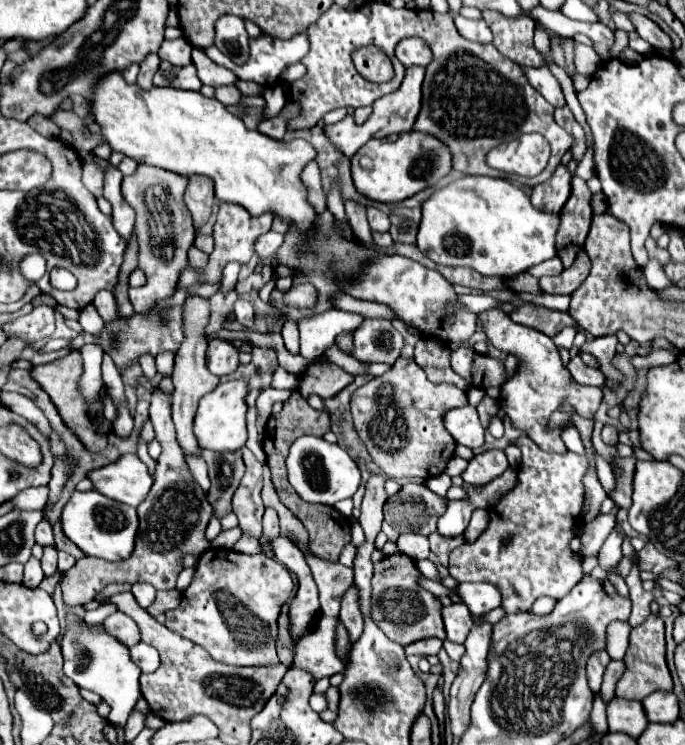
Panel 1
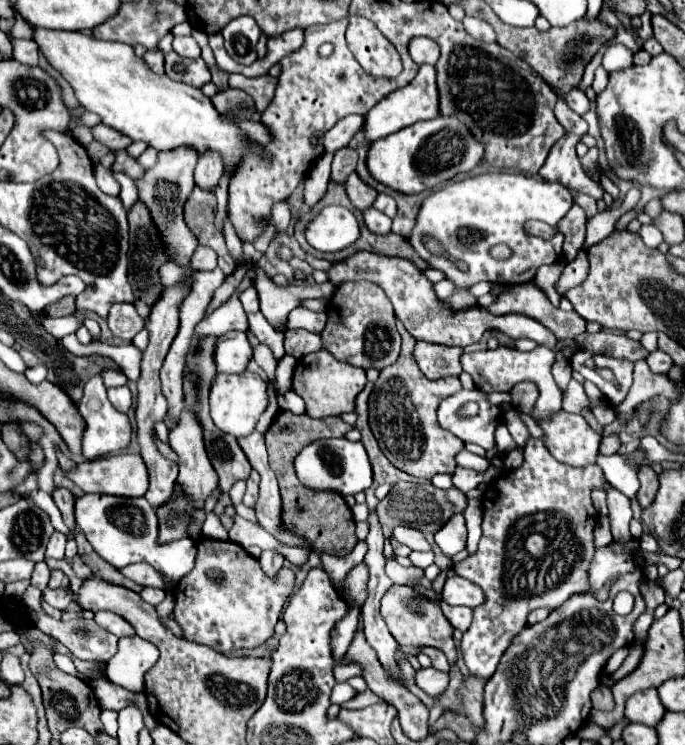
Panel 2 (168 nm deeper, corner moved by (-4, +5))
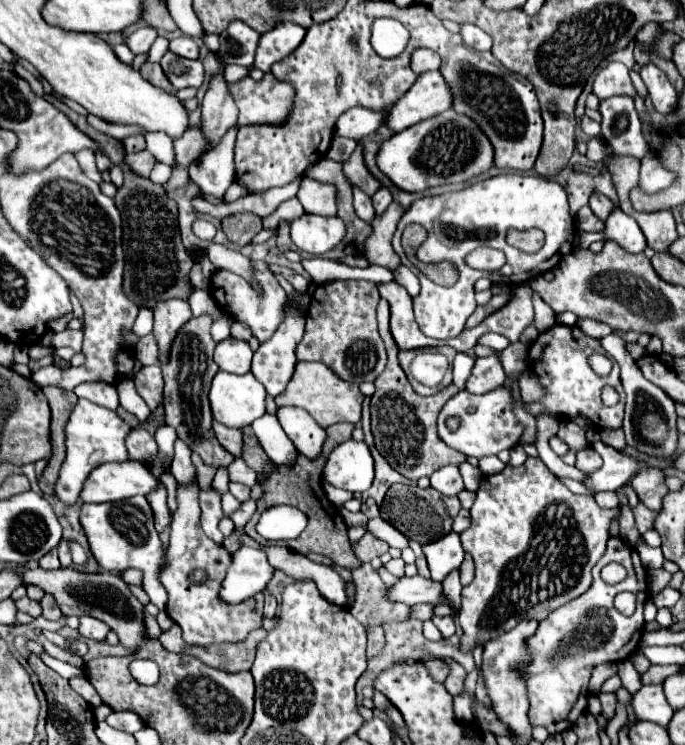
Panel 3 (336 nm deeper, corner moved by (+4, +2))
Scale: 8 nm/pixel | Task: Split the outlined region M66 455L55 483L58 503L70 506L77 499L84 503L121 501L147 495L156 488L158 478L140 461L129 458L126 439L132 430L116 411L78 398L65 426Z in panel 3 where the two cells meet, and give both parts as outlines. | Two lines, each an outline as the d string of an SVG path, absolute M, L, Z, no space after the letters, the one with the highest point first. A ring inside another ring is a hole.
M78 398L65 427L66 455L55 483L55 497L60 505L70 506L79 499L83 483L92 470L103 463L128 460L126 439L132 429L116 411L83 398Z
M130 458L99 465L83 483L79 499L84 503L121 501L136 495L147 495L156 488L158 478L140 461Z

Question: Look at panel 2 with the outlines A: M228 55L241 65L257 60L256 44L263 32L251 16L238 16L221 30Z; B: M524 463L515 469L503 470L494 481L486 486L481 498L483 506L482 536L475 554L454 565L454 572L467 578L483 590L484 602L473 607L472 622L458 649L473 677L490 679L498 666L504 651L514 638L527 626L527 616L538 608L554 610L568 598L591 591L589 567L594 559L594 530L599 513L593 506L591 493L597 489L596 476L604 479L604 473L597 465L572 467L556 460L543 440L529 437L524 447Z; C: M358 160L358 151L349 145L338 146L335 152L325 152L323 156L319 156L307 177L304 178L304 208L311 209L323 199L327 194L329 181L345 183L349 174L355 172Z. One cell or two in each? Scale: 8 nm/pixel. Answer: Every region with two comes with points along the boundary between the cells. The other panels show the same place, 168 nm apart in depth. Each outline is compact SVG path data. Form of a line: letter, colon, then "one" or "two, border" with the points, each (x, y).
A: one
B: one
C: two, border (333, 153), (330, 162), (331, 180)

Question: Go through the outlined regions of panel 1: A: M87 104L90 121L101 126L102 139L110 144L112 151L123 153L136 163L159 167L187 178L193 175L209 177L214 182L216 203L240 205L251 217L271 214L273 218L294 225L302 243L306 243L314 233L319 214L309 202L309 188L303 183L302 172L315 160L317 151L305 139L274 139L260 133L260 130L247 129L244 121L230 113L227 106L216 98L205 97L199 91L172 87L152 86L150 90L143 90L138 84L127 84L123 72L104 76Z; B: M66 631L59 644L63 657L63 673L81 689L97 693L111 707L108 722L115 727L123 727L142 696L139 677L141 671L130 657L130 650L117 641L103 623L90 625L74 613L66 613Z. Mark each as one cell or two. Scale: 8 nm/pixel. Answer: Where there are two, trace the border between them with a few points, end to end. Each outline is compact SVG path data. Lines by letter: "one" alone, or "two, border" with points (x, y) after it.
A: one
B: one

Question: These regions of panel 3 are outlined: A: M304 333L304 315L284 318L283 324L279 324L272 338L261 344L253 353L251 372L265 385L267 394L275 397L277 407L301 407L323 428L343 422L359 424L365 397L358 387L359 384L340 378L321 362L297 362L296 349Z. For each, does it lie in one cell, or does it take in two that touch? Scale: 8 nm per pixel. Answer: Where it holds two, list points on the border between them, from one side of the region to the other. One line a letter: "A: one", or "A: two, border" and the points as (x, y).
A: two, border (296, 361), (287, 385), (275, 398)

